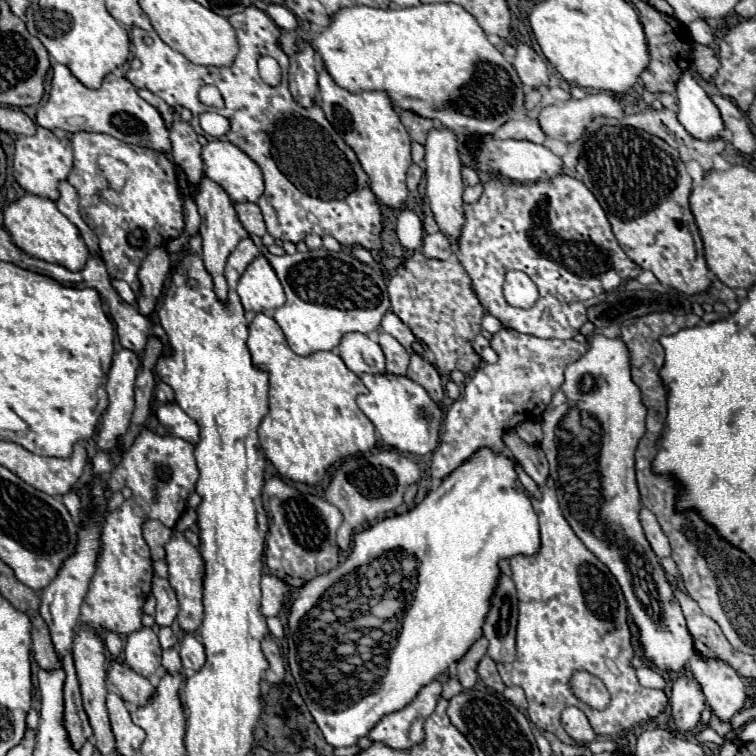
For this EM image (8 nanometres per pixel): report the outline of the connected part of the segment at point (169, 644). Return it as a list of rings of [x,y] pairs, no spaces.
[[[160,628],[158,630],[158,640],[160,640],[160,646],[162,650],[168,650],[168,648],[174,648],[178,644],[172,628]]]

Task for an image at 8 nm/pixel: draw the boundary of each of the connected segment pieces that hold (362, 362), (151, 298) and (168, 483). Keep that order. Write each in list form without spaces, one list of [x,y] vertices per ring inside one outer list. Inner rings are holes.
[[[350,332],[340,340],[340,358],[354,374],[384,374],[384,352],[378,342],[370,340],[366,334]]]
[[[166,244],[154,248],[142,262],[140,268],[140,282],[142,282],[142,292],[138,298],[138,312],[144,314],[146,318],[152,316],[156,298],[162,292],[164,280],[170,272],[170,256],[166,252]]]
[[[146,428],[140,430],[140,434],[136,436],[136,440],[132,442],[132,446],[128,450],[122,452],[122,460],[120,464],[108,474],[108,492],[106,496],[112,496],[112,492],[128,486],[132,490],[132,498],[124,500],[122,506],[118,506],[116,510],[112,510],[102,526],[102,554],[98,558],[98,568],[94,572],[94,578],[90,582],[88,594],[82,602],[82,618],[80,622],[84,624],[92,624],[92,626],[102,626],[104,630],[110,630],[114,634],[120,636],[128,636],[130,632],[136,632],[142,628],[142,606],[146,596],[150,594],[150,586],[152,586],[152,560],[150,560],[150,550],[148,544],[142,538],[142,524],[144,520],[156,518],[160,522],[164,522],[164,526],[174,526],[176,520],[184,514],[186,510],[186,500],[188,496],[194,492],[198,480],[198,468],[196,468],[196,460],[194,460],[194,444],[176,438],[176,436],[158,436]],[[152,486],[158,488],[158,502],[154,502],[154,492]]]

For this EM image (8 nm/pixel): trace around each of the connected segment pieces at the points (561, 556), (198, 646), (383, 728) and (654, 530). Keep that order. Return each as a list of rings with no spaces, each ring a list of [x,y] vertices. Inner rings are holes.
[[[548,476],[548,480],[546,480],[546,484],[540,488],[540,492],[542,492],[542,498],[540,498],[540,500],[536,500],[532,494],[530,494],[530,500],[532,500],[532,506],[534,506],[534,510],[536,510],[536,514],[538,514],[538,520],[540,520],[540,542],[542,542],[542,546],[540,546],[540,552],[538,552],[538,554],[540,554],[544,560],[540,560],[538,554],[534,554],[532,558],[530,558],[530,556],[514,556],[514,558],[508,560],[510,566],[512,566],[512,580],[514,580],[514,584],[516,584],[516,594],[518,594],[516,660],[514,660],[512,664],[498,664],[498,672],[500,672],[500,676],[502,676],[502,680],[504,680],[506,686],[520,686],[520,688],[526,692],[526,698],[528,698],[528,718],[530,718],[530,720],[532,720],[540,730],[546,730],[546,732],[556,734],[564,744],[570,744],[570,736],[564,732],[564,728],[562,728],[562,724],[560,724],[560,712],[562,712],[564,708],[568,708],[568,706],[576,706],[576,708],[580,708],[580,710],[586,714],[590,726],[594,728],[594,732],[596,732],[598,736],[610,736],[610,738],[616,738],[616,736],[626,734],[634,724],[638,724],[638,722],[642,722],[642,720],[656,718],[656,716],[666,708],[668,698],[666,698],[664,690],[654,690],[654,688],[644,688],[644,686],[640,686],[638,680],[636,680],[634,670],[630,668],[630,658],[634,656],[634,650],[632,650],[632,644],[630,644],[630,632],[628,632],[628,622],[626,622],[626,620],[628,620],[628,606],[626,606],[626,600],[624,600],[624,596],[622,596],[622,590],[620,590],[616,578],[614,578],[608,570],[600,568],[602,562],[600,562],[592,552],[584,552],[584,544],[578,540],[578,536],[574,534],[574,530],[570,528],[570,524],[566,522],[566,518],[564,518],[562,512],[560,512],[560,506],[558,506],[558,500],[556,500],[556,492],[554,492],[554,484],[552,484],[552,478],[550,478],[550,476]],[[614,626],[624,628],[624,636],[622,636],[622,640],[618,640],[618,638],[620,638],[620,632],[608,632],[608,630],[614,628]],[[576,670],[586,670],[586,672],[598,676],[598,678],[606,684],[608,692],[612,694],[610,706],[608,706],[606,710],[592,710],[592,708],[586,708],[580,700],[574,698],[574,694],[572,694],[570,688],[568,688],[568,680],[570,680],[570,676],[572,676]]]
[[[184,634],[184,638],[180,640],[178,644],[178,652],[180,652],[180,660],[182,660],[182,666],[186,670],[200,670],[204,666],[204,646],[202,642],[194,636],[194,634]]]
[[[438,680],[426,684],[416,698],[388,716],[384,716],[376,728],[368,734],[374,742],[384,742],[392,748],[410,748],[424,740],[424,720],[434,712],[442,686]]]
[[[644,506],[640,508],[640,524],[642,524],[644,536],[646,536],[646,540],[650,542],[652,550],[656,552],[656,556],[658,556],[658,558],[668,556],[668,554],[670,554],[670,542],[668,542],[668,538],[664,536],[664,532],[660,530],[660,526],[658,526],[656,518],[652,516],[652,512],[648,512],[648,508],[644,508]]]

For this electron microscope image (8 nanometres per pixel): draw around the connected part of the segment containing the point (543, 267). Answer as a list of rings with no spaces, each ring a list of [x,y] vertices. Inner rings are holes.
[[[564,174],[564,176],[554,176],[554,178],[550,178],[550,180],[546,180],[546,182],[534,182],[534,184],[518,184],[518,182],[508,182],[508,180],[504,180],[504,178],[494,178],[494,176],[492,176],[492,178],[490,178],[490,180],[488,180],[488,182],[484,182],[484,192],[482,192],[482,196],[480,196],[480,198],[478,198],[478,202],[474,202],[474,204],[466,204],[466,224],[464,224],[464,228],[462,228],[462,236],[460,236],[460,240],[458,240],[458,248],[456,248],[456,256],[458,256],[458,260],[460,260],[460,264],[462,264],[462,266],[464,266],[464,270],[466,270],[466,272],[468,272],[468,276],[470,276],[470,280],[472,280],[472,292],[474,292],[474,296],[476,296],[476,298],[478,298],[478,300],[480,300],[480,304],[482,304],[482,308],[484,308],[484,312],[486,312],[486,314],[492,314],[492,316],[494,316],[494,318],[498,318],[498,320],[500,320],[500,324],[502,324],[502,326],[504,326],[504,328],[512,328],[512,330],[516,330],[516,332],[524,332],[524,334],[534,334],[534,336],[540,336],[540,338],[574,338],[574,334],[576,334],[576,332],[578,332],[578,330],[572,330],[572,326],[574,326],[574,325],[579,325],[579,326],[580,326],[580,328],[581,328],[581,327],[582,327],[582,325],[583,325],[583,324],[584,324],[584,323],[585,323],[585,322],[586,322],[586,321],[587,321],[587,309],[588,309],[588,308],[589,308],[589,307],[590,307],[590,306],[592,306],[592,305],[594,305],[594,304],[598,304],[598,302],[604,302],[604,300],[606,300],[606,294],[605,294],[605,293],[603,293],[603,294],[602,294],[602,292],[610,292],[610,290],[614,290],[614,288],[618,288],[618,286],[620,286],[620,284],[622,284],[622,282],[624,282],[624,280],[628,280],[628,278],[636,278],[636,276],[638,276],[638,274],[640,274],[640,268],[638,268],[638,266],[636,266],[636,264],[634,264],[634,262],[632,262],[632,260],[630,260],[630,258],[628,258],[628,256],[626,256],[626,254],[624,254],[624,250],[622,250],[622,248],[620,248],[620,244],[618,244],[618,242],[616,242],[616,238],[614,238],[614,234],[612,234],[612,228],[610,228],[610,222],[608,222],[608,218],[606,218],[606,214],[604,214],[604,210],[602,210],[602,206],[600,206],[600,204],[598,204],[598,200],[596,200],[596,198],[594,198],[594,194],[592,194],[592,192],[590,192],[590,190],[588,190],[588,188],[586,188],[586,186],[584,186],[584,184],[582,184],[582,182],[580,182],[580,180],[576,180],[576,178],[572,178],[572,176],[566,176],[566,174]],[[510,270],[520,270],[520,272],[526,272],[526,274],[528,274],[528,276],[530,276],[530,280],[534,280],[534,284],[536,284],[536,288],[538,288],[538,294],[540,294],[540,296],[538,296],[538,300],[536,300],[536,304],[534,304],[534,306],[532,306],[532,308],[526,308],[526,310],[524,310],[524,308],[514,308],[514,306],[508,306],[508,302],[506,302],[506,300],[504,300],[504,294],[502,294],[502,284],[504,284],[504,276],[506,276],[506,272],[510,272]],[[580,300],[588,300],[588,301],[587,301],[587,302],[584,302],[584,303],[583,303],[583,305],[582,305],[582,307],[581,307],[581,308],[580,308],[580,304],[579,304],[579,308],[578,308],[578,307],[577,307],[577,305],[575,305],[575,304],[572,304],[572,302],[580,302]]]

